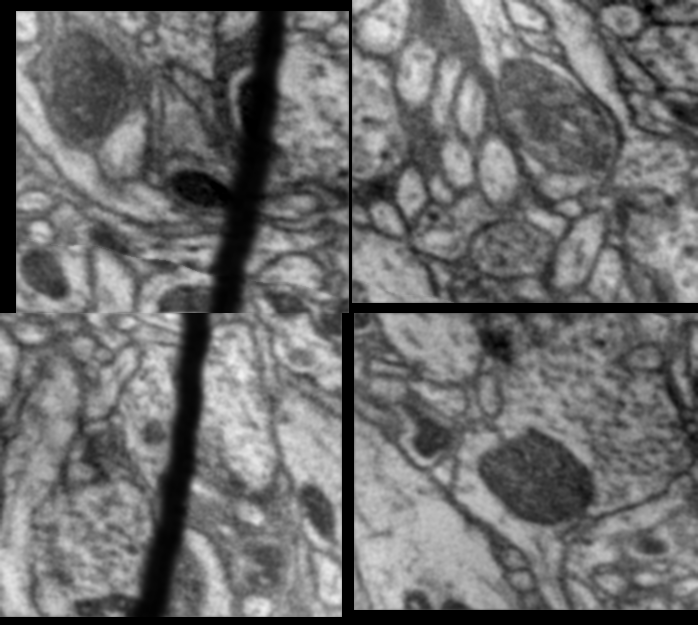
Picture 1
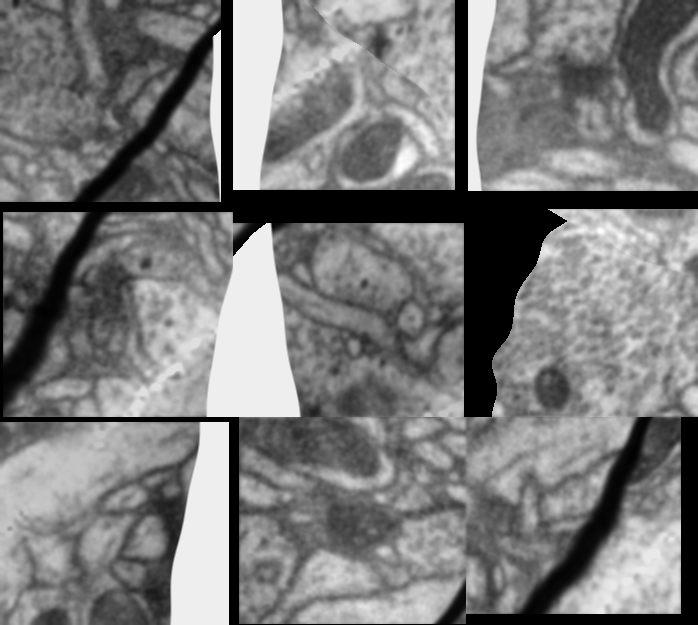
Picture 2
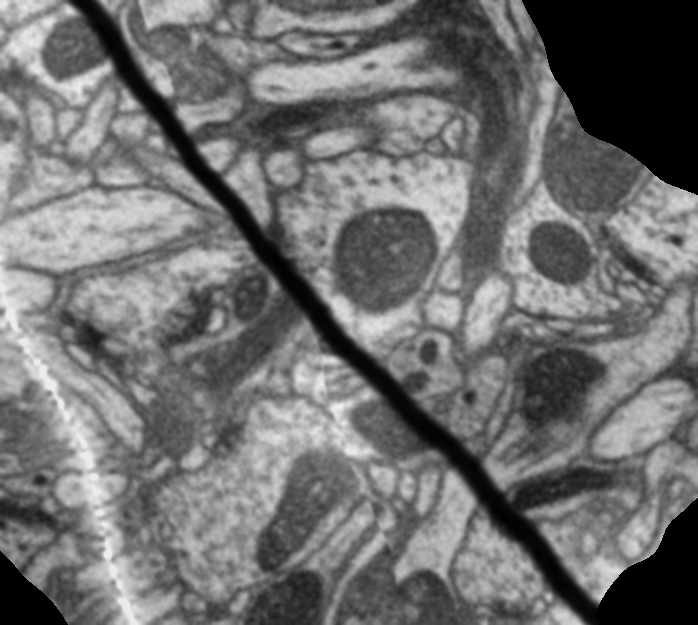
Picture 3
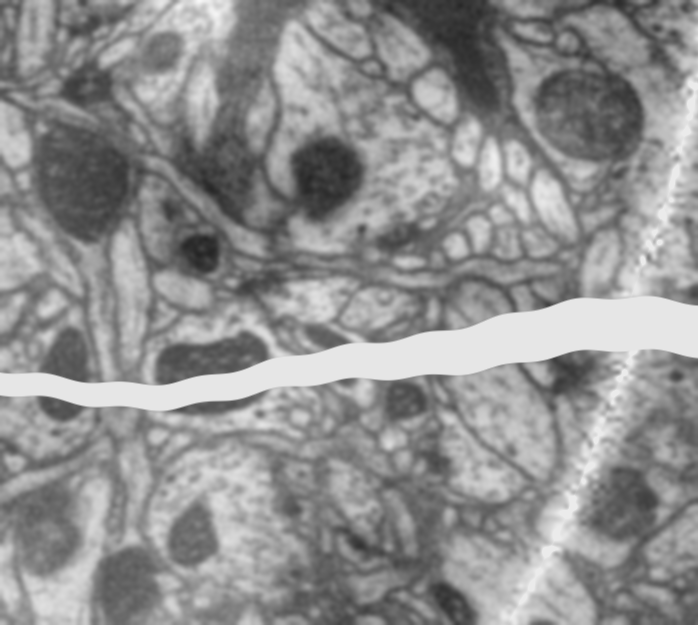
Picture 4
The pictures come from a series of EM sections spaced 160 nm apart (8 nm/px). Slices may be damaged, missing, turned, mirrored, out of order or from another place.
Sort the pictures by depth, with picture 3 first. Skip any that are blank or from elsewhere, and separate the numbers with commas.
3, 4, 1, 2

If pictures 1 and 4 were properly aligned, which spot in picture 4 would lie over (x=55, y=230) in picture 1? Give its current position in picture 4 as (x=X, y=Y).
(x=100, y=323)

